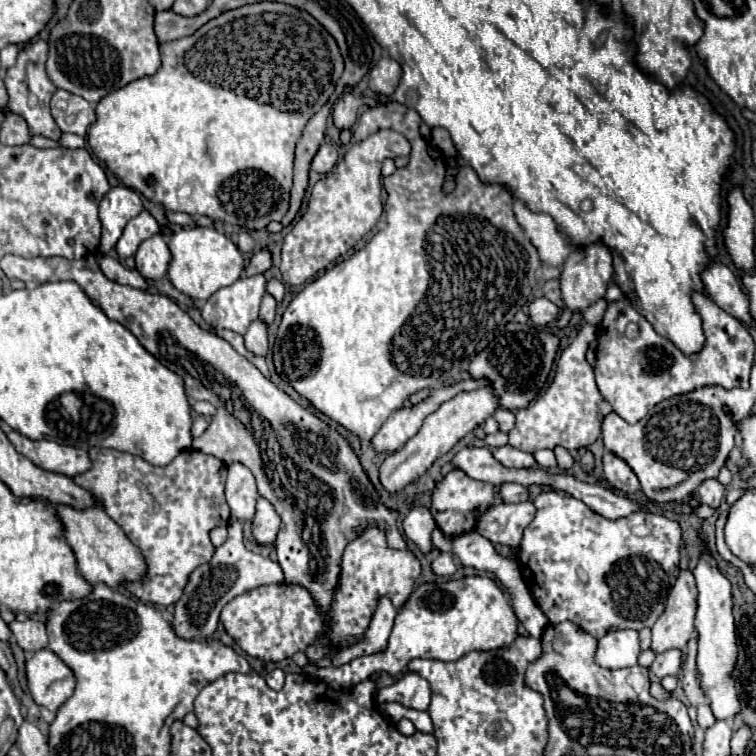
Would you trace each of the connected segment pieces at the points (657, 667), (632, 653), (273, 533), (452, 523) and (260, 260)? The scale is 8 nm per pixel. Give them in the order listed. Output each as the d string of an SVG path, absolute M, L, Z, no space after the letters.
M671 650L671 652L663 652L659 656L655 656L653 664L651 664L651 670L655 676L659 678L665 678L665 676L675 676L681 672L681 652L679 650Z
M619 630L619 632L607 632L599 640L595 662L603 668L615 670L615 668L629 668L637 664L639 658L639 634L637 630Z
M265 498L257 500L257 514L253 520L253 536L259 544L271 544L277 538L281 526L281 516L273 508L273 504Z
M453 470L441 482L437 482L435 494L433 494L433 504L431 504L431 514L435 516L435 522L443 530L443 534L453 538L457 534L463 534L463 532L469 532L475 528L477 518L491 506L493 496L495 496L493 484L473 480L465 472Z
M263 248L263 250L259 250L259 252L255 252L255 254L251 256L249 266L245 268L245 276L263 274L263 272L267 272L271 266L273 266L273 262L271 262L271 252L269 252L267 248Z

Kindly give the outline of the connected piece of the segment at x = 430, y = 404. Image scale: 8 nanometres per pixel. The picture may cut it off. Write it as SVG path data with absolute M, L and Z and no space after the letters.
M471 378L471 380L463 380L461 384L455 384L455 386L433 388L423 402L395 410L387 418L387 422L381 426L381 430L373 436L371 442L373 442L375 450L377 452L395 452L395 450L403 448L405 442L411 440L419 432L423 420L429 414L433 414L443 402L451 400L461 390L477 390L477 388L485 386L487 382L489 382L487 378L481 378L481 380Z

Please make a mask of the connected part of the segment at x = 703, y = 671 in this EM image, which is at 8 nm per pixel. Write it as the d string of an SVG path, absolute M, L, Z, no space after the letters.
M703 554L697 568L693 570L697 580L699 598L697 598L697 618L695 628L699 632L699 654L697 654L697 674L701 680L701 690L705 692L711 712L717 720L735 718L741 712L741 702L737 696L737 680L733 676L735 664L739 658L737 632L731 614L731 582L719 572L717 562L711 554Z

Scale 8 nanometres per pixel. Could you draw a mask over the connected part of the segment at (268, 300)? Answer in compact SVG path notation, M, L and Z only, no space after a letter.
M265 294L263 302L261 302L261 312L259 312L261 322L265 322L267 326L271 326L273 318L275 318L275 308L277 308L277 302L269 294Z

